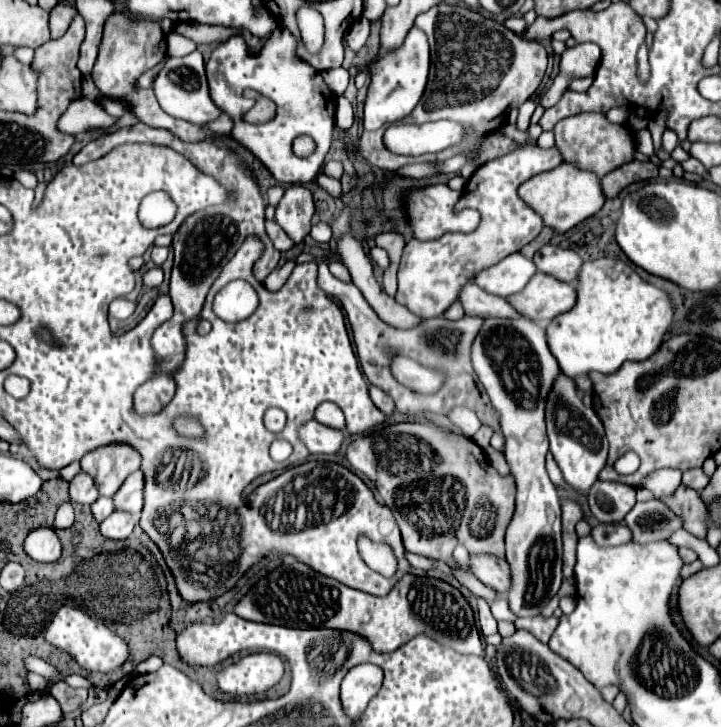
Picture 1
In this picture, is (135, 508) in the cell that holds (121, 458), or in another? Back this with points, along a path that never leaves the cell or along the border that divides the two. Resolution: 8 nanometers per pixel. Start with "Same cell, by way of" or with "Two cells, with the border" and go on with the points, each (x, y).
Two cells, with the border (113, 497), (122, 487), (126, 478), (131, 473), (141, 469)

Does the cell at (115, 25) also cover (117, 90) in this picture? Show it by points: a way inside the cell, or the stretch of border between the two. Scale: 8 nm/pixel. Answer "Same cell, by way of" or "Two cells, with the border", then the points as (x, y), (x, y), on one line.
Same cell, by way of (120, 87)

